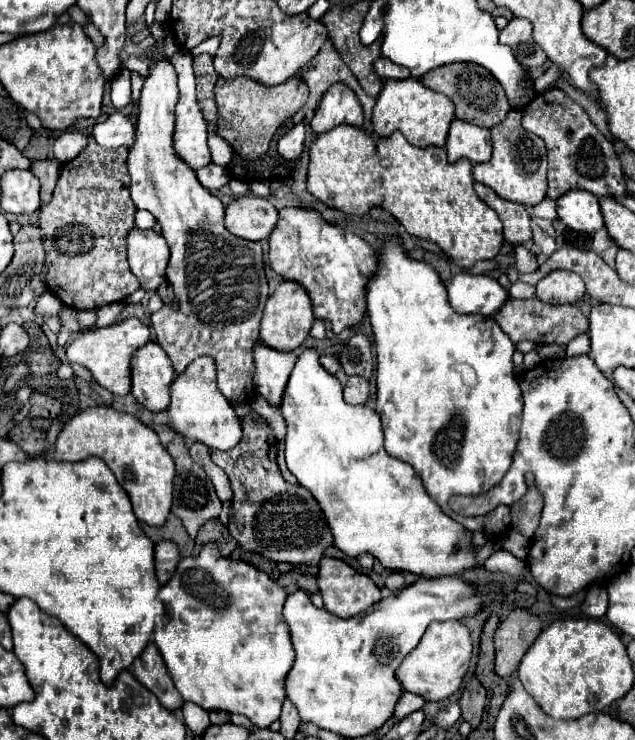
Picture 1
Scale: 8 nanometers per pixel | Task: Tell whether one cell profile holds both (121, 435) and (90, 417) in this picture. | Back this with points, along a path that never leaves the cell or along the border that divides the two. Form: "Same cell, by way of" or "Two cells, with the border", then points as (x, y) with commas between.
Same cell, by way of (124, 427)

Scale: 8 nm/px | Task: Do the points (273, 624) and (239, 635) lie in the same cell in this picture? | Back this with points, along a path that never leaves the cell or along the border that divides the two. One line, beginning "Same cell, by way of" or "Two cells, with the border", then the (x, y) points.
Same cell, by way of (258, 632)

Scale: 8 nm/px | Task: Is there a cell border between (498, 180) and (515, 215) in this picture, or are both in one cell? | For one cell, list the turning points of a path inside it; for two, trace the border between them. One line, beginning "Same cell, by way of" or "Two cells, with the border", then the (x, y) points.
Two cells, with the border (475, 182), (485, 184), (486, 187), (493, 189), (503, 200), (518, 202), (519, 204), (525, 205), (530, 209)

